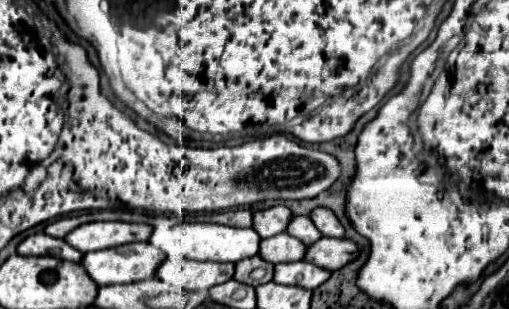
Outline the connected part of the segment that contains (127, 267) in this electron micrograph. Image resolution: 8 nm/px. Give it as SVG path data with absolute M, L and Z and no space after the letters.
M127 243L117 249L101 249L83 257L83 267L97 285L135 283L155 277L167 255L151 243Z

